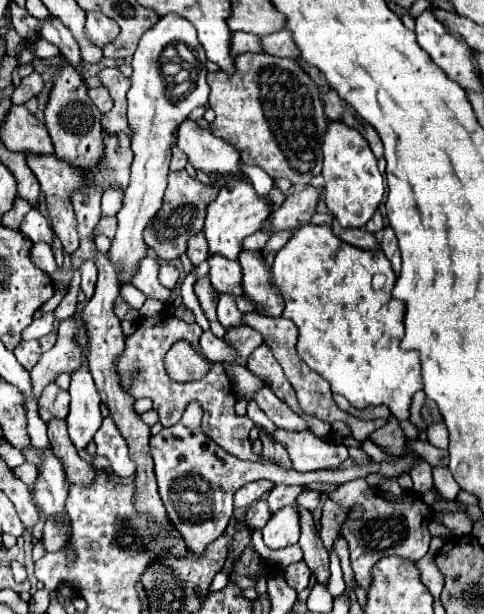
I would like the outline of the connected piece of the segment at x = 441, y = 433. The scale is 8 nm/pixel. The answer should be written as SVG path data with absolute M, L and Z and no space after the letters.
M440 421L440 423L432 423L426 431L428 435L428 441L438 447L438 449L448 449L448 429L446 425Z

